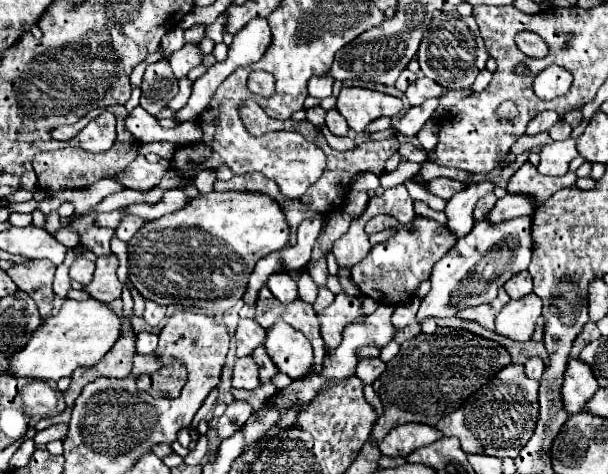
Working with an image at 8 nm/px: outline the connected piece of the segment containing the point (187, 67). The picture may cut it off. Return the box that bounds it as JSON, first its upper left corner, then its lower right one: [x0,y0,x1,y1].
[170,44,202,80]

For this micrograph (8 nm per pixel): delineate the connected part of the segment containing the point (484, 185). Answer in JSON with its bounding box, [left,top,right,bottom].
[444,180,494,238]

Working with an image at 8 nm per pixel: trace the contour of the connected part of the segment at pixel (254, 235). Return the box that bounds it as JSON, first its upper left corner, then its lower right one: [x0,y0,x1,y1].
[128,192,290,314]

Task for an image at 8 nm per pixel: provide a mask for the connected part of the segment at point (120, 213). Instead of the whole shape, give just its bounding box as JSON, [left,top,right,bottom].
[94,208,126,230]

